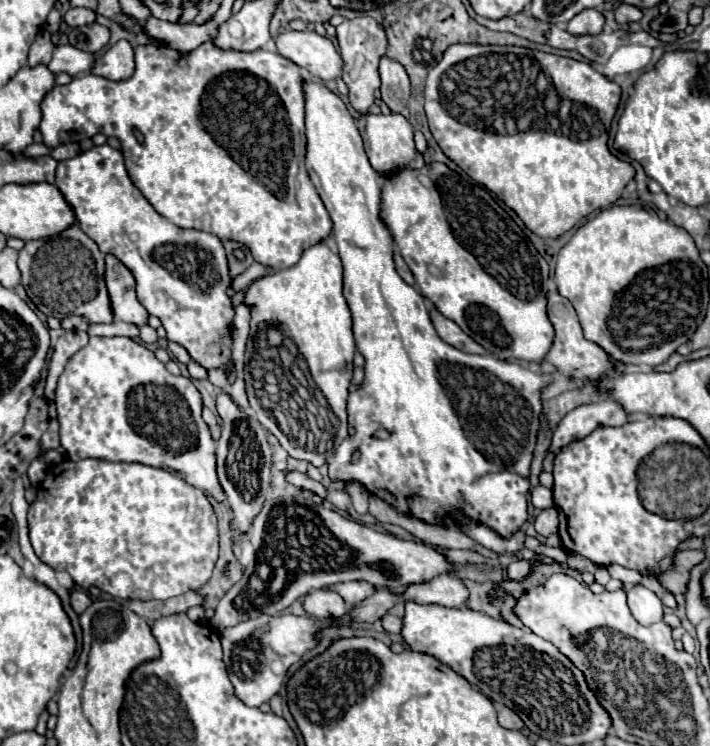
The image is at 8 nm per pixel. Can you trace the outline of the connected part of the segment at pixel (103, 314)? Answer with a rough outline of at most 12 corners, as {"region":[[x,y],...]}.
{"region":[[78,224],[26,242],[18,268],[48,318],[114,324],[104,254]]}

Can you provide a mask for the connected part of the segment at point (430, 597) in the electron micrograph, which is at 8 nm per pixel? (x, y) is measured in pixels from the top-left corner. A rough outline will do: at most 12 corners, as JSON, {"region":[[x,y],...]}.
{"region":[[446,574],[410,586],[402,600],[466,608],[468,588]]}

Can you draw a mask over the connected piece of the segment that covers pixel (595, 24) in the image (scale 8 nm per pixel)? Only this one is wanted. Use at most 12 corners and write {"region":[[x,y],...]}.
{"region":[[582,10],[568,22],[568,32],[600,34],[604,16],[600,10]]}

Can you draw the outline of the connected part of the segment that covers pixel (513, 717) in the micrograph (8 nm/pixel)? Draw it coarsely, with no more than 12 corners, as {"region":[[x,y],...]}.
{"region":[[496,704],[500,726],[522,730],[524,722],[504,704]]}

